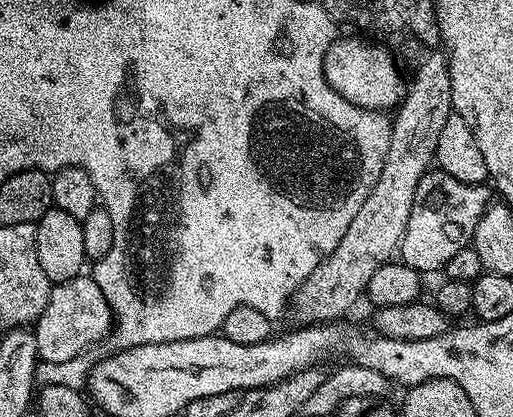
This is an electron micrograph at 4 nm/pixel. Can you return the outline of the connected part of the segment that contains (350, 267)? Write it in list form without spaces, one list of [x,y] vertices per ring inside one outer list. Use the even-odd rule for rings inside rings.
[[[431,50],[419,64],[415,77],[410,77],[402,100],[393,112],[391,121],[391,145],[381,174],[365,202],[361,202],[361,210],[349,222],[349,230],[341,242],[332,250],[327,259],[322,260],[305,278],[305,282],[289,304],[295,307],[296,321],[304,325],[339,322],[343,316],[367,291],[369,278],[383,264],[392,263],[391,256],[400,251],[403,235],[409,226],[409,214],[413,210],[413,202],[417,194],[417,186],[426,172],[432,171],[435,164],[437,137],[445,127],[447,119],[453,115],[451,103],[453,90],[449,82],[447,69],[447,53],[443,50]]]

